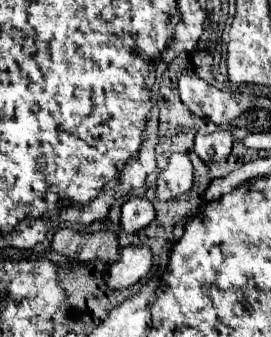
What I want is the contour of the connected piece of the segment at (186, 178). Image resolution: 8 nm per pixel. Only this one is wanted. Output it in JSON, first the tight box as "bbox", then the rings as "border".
{"bbox":[158,154,192,200],"border":[[[172,154],[170,164],[158,174],[158,200],[176,198],[192,188],[192,162],[188,154]]]}

